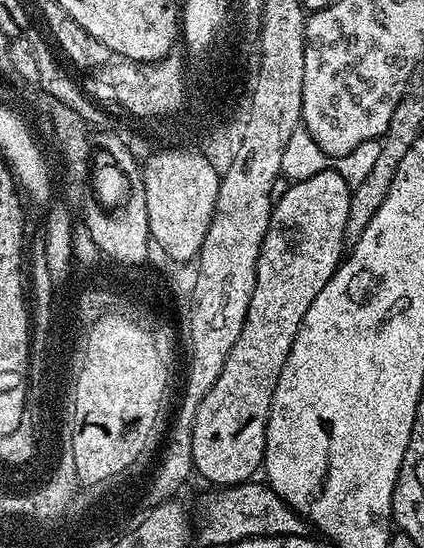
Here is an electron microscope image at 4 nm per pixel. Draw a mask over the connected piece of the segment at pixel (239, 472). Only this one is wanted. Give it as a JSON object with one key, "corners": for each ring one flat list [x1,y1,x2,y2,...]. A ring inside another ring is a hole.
{"corners":[[325,169,306,180,291,182,286,192,277,196,270,213,268,233,262,242,256,285,244,329,240,329,239,339,227,354,220,377,208,395,200,401,196,411,195,424,192,425,192,463,196,475,215,483,215,488,235,487,237,483,248,483,259,474,262,458,266,452,266,426,268,413,272,409,272,393,276,393,276,381,280,381,280,369,288,361,288,353,296,341,296,333,308,313,308,305,324,289,338,264,343,262,348,225,348,205,350,204,351,184,339,171]]}

